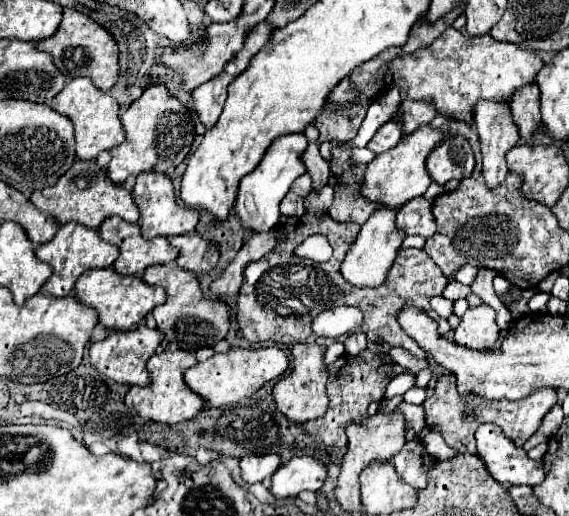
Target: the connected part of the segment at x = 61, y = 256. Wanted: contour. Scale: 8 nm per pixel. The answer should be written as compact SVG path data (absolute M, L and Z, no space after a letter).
M76 222L64 224L64 226L58 228L56 236L50 242L36 248L36 258L40 262L46 262L46 264L54 266L52 276L46 280L46 284L40 288L40 292L46 294L46 296L56 296L56 298L68 296L68 294L72 294L74 282L76 282L78 276L82 276L86 270L110 268L116 256L118 256L118 248L114 244L108 244L102 238L98 238L96 230L84 228Z

